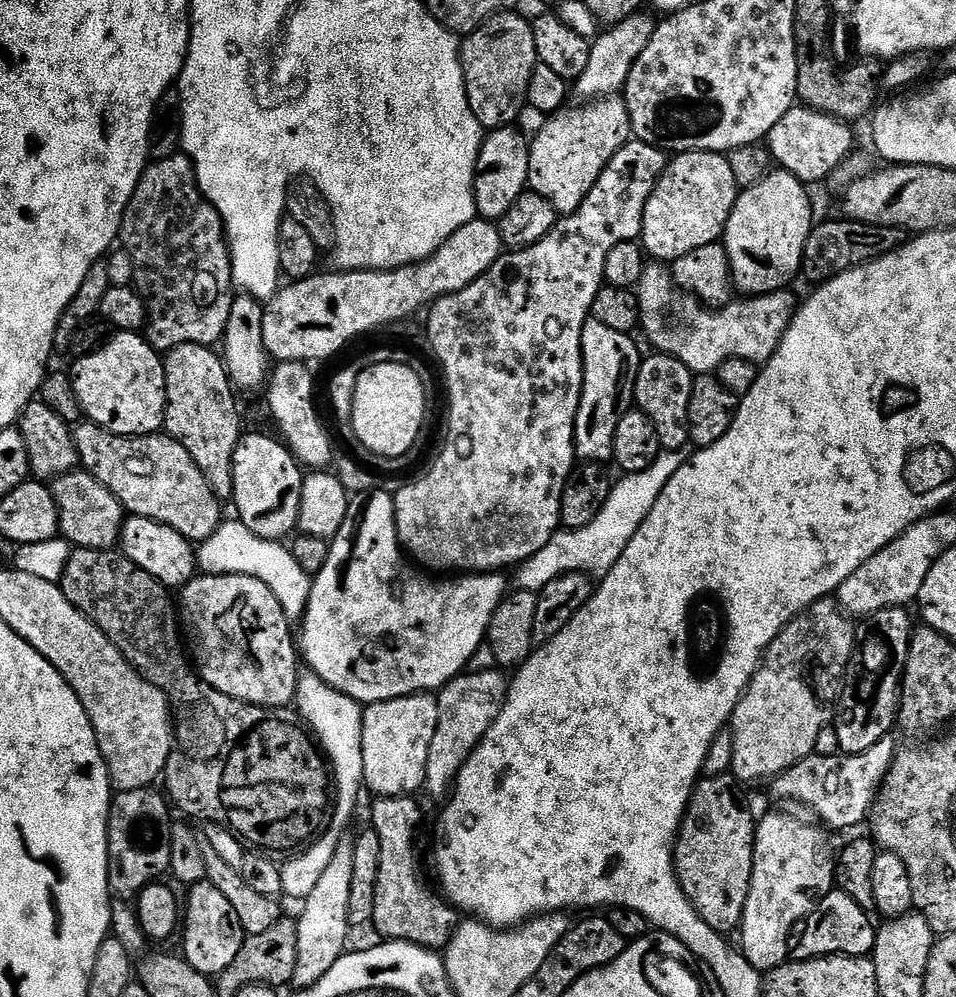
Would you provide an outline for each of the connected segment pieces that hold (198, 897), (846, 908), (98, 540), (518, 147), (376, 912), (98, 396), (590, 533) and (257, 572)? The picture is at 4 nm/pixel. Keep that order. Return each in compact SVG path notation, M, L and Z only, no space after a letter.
M210 883L194 884L187 889L186 915L182 920L182 936L184 932L183 959L188 961L194 970L209 978L219 977L228 972L230 962L238 958L238 950L243 946L246 934L240 929L238 918L226 902L226 894L218 890L218 886Z
M833 890L816 905L808 919L803 921L790 948L792 960L815 960L821 956L868 956L876 946L877 925L872 925L869 913L854 898Z
M77 470L51 481L52 497L60 511L60 532L63 539L76 548L102 548L112 550L120 544L120 532L124 528L124 507L88 472Z
M505 126L489 131L480 145L476 159L476 180L472 184L476 199L477 217L499 222L514 206L514 202L528 188L528 171L530 170L529 137L523 136L512 126Z
M385 796L377 799L372 808L371 831L380 839L380 857L370 919L385 941L444 950L458 927L458 912L435 891L432 893L420 877L420 852L416 849L416 839L420 836L424 816L414 801L412 796Z
M117 331L109 344L101 346L97 352L84 356L73 368L70 368L74 394L80 403L81 413L91 423L97 424L116 436L150 436L161 431L164 422L164 362L161 353L149 346L140 332Z
M683 448L673 452L661 451L660 457L646 470L621 475L619 477L621 480L612 484L612 493L606 498L602 510L598 510L594 522L581 528L557 530L550 538L550 542L546 542L546 546L538 550L538 554L534 554L515 569L515 587L521 592L539 594L544 591L547 584L560 576L569 574L591 574L593 577L596 575L596 578L607 576L608 571L618 562L618 558L622 558L630 538L638 534L642 522L646 522L650 510L654 510L654 502L658 502L666 482L670 482L670 478L678 474L678 470L688 458L689 453Z
M225 519L219 530L203 541L198 548L198 568L210 576L249 576L258 578L274 590L274 598L282 606L289 621L300 622L308 606L313 577L298 562L294 562L291 551L279 540L267 540L254 534L239 519Z

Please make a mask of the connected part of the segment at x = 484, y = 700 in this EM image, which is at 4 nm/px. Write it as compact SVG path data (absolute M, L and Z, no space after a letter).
M469 671L439 689L438 730L434 730L434 742L430 742L430 758L426 762L426 788L436 796L442 795L444 791L445 795L453 787L456 773L470 753L480 745L489 726L496 721L501 708L504 707L510 684L503 671L495 671Z

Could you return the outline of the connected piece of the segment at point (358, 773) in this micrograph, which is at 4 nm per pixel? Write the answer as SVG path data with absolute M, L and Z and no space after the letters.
M301 675L296 681L294 708L300 711L301 718L299 717L299 719L307 725L311 735L318 741L319 747L330 765L335 791L336 788L340 791L340 801L337 804L335 801L334 804L336 817L332 820L333 826L340 828L352 816L352 799L362 792L364 782L364 767L362 766L364 708L359 700L351 700L349 696L342 694L338 689L331 688L321 676L307 675Z

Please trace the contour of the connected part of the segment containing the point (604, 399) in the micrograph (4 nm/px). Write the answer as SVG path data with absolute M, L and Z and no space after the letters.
M589 318L582 330L584 385L576 415L576 455L584 462L612 460L614 433L618 422L634 404L636 372L640 369L642 352L636 349L633 337L626 332L610 330L602 322Z

